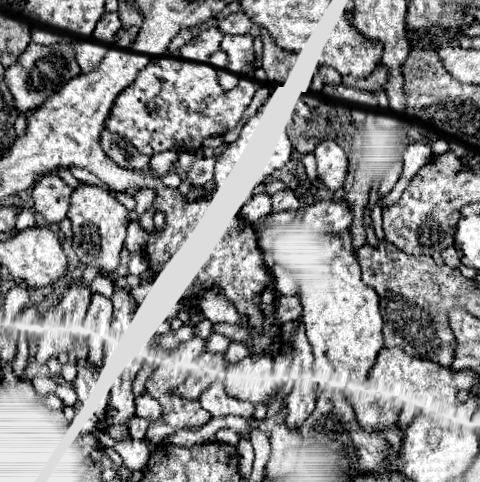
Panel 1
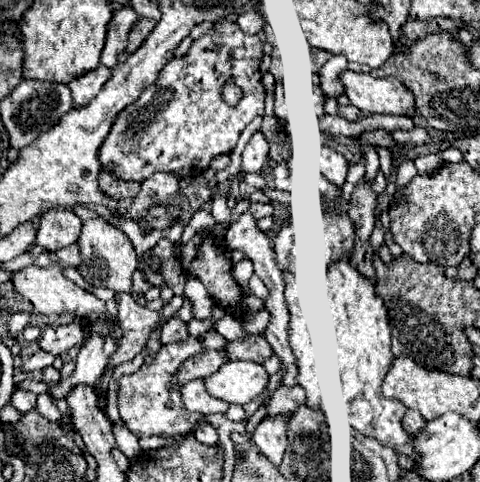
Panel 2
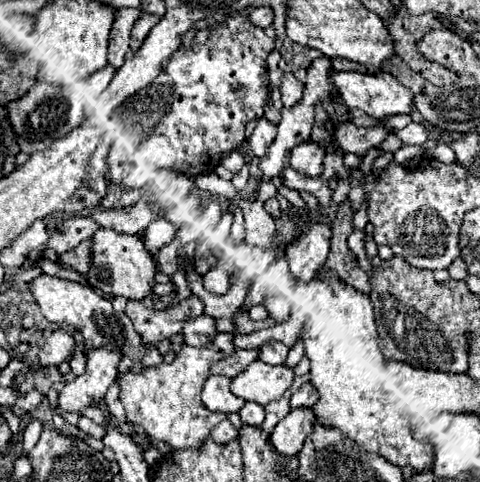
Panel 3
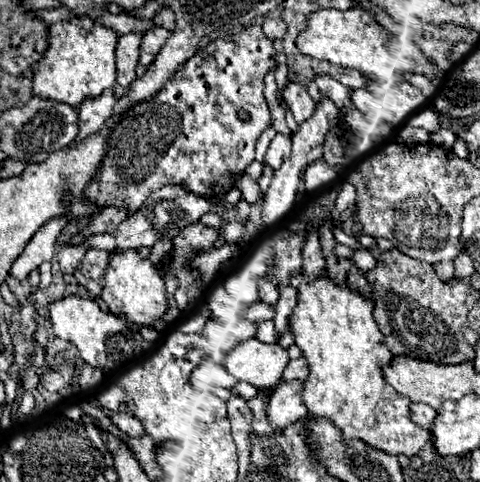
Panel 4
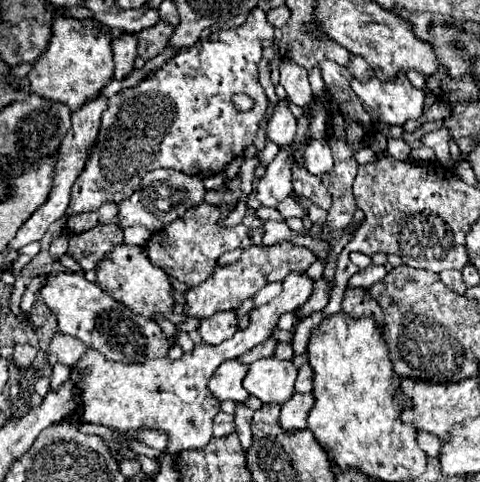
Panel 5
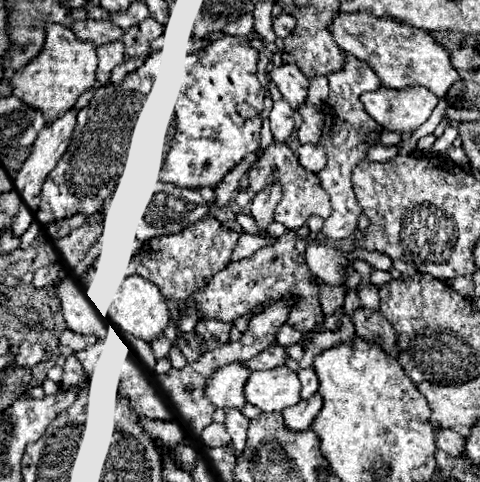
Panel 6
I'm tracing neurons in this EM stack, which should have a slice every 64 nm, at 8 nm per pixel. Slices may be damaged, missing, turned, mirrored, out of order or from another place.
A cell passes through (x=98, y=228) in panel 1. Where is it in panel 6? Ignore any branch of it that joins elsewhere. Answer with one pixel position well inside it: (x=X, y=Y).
(x=130, y=301)

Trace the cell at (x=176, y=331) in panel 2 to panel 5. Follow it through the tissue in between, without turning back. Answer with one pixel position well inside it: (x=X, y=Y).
(x=220, y=327)

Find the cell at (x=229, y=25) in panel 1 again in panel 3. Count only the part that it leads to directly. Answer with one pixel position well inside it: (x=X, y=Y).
(x=263, y=17)

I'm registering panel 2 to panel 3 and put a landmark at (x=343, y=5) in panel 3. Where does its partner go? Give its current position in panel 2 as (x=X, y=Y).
(x=355, y=7)

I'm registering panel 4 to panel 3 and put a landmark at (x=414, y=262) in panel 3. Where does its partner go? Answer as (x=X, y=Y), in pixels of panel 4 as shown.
(x=414, y=254)

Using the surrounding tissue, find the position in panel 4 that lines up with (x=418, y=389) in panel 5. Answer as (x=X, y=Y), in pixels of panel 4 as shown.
(x=418, y=368)

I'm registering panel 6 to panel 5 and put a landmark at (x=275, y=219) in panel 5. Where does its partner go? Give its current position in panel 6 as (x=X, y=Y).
(x=268, y=226)

